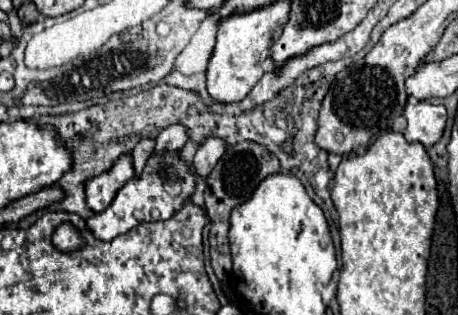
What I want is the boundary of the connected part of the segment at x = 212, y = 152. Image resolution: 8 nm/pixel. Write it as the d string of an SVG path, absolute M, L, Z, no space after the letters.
M218 136L206 138L200 144L200 148L198 148L196 156L194 156L194 170L196 170L196 174L208 176L212 172L212 168L216 166L216 162L224 156L224 152L226 152L224 140L220 140Z

